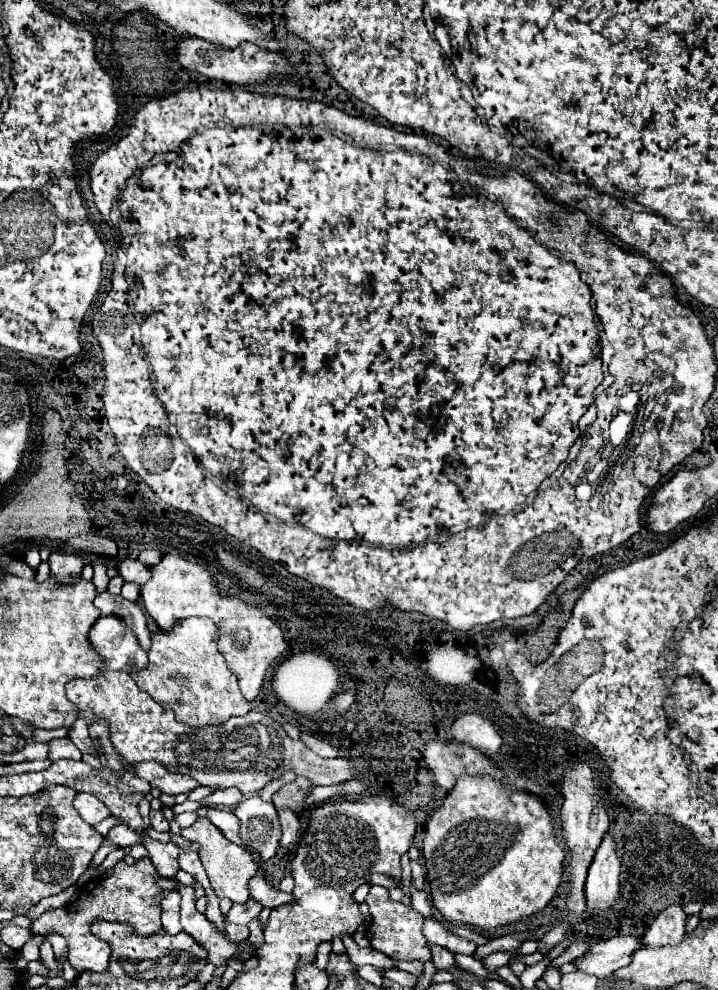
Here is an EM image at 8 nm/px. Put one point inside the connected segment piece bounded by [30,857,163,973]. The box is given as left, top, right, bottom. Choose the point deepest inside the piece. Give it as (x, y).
(127, 895)

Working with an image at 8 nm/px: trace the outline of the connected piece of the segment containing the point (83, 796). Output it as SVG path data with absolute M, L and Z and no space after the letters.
M78 791L76 797L74 797L74 805L76 805L76 811L80 813L80 817L90 823L90 825L96 825L100 823L102 819L110 817L108 813L108 807L96 799L92 793L84 793L84 791Z

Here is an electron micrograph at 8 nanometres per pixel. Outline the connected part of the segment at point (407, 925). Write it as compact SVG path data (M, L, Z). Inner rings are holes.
M372 885L370 893L366 897L366 903L370 907L370 915L372 915L372 923L368 925L366 937L370 941L370 947L388 955L390 959L404 959L404 961L430 961L432 953L430 953L430 943L428 939L422 935L422 927L424 927L424 917L402 903L396 903L390 899L388 889L380 887L380 885Z

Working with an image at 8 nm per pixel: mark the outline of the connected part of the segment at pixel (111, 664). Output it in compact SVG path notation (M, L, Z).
M116 615L100 617L88 631L88 639L106 661L106 669L132 671L148 665L148 651L140 649L132 629L126 629Z

